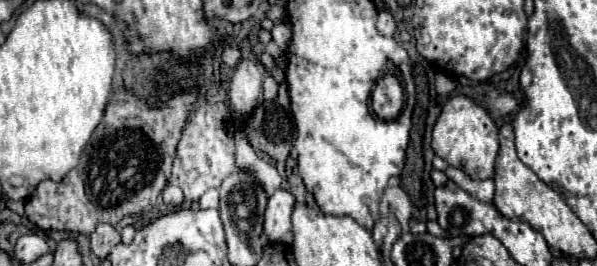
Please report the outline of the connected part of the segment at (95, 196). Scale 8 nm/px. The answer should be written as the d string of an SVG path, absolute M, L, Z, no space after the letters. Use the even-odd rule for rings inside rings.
M117 90L105 110L103 120L95 128L93 138L89 148L81 154L81 162L61 180L43 180L29 202L25 202L25 218L33 222L35 226L43 230L67 230L67 232L77 232L89 236L99 222L115 226L123 216L135 216L135 214L145 214L153 208L157 196L163 192L167 186L167 180L171 176L171 162L175 158L175 146L179 144L179 138L183 134L183 126L189 116L191 104L197 100L199 92L191 94L175 94L165 108L151 108L143 102L137 100L131 92L127 90Z

